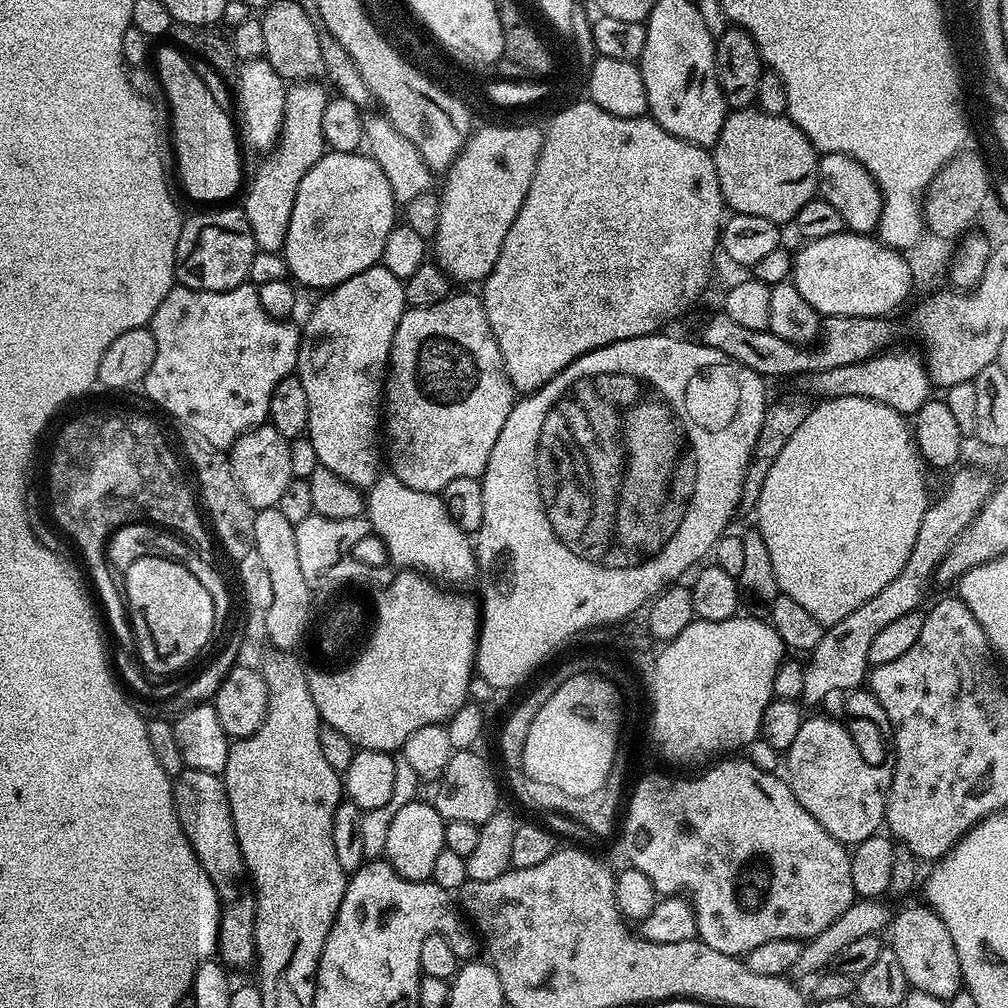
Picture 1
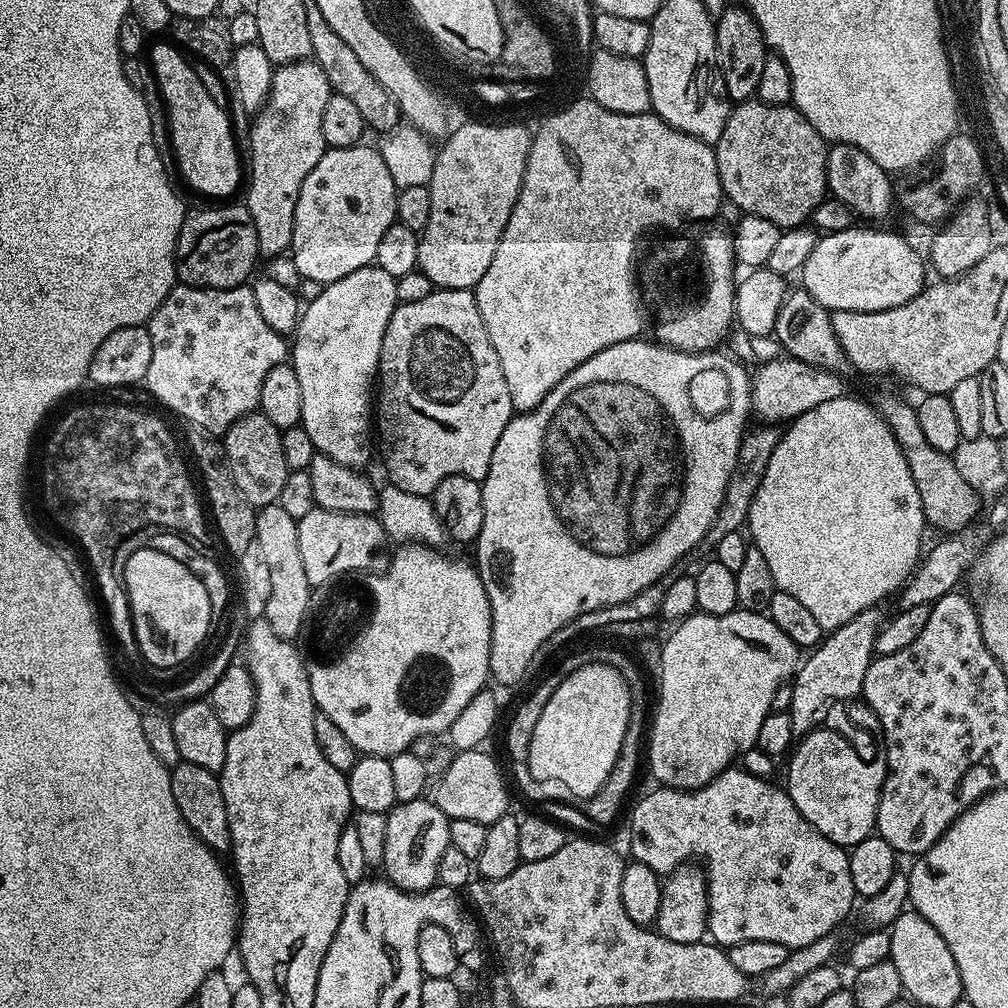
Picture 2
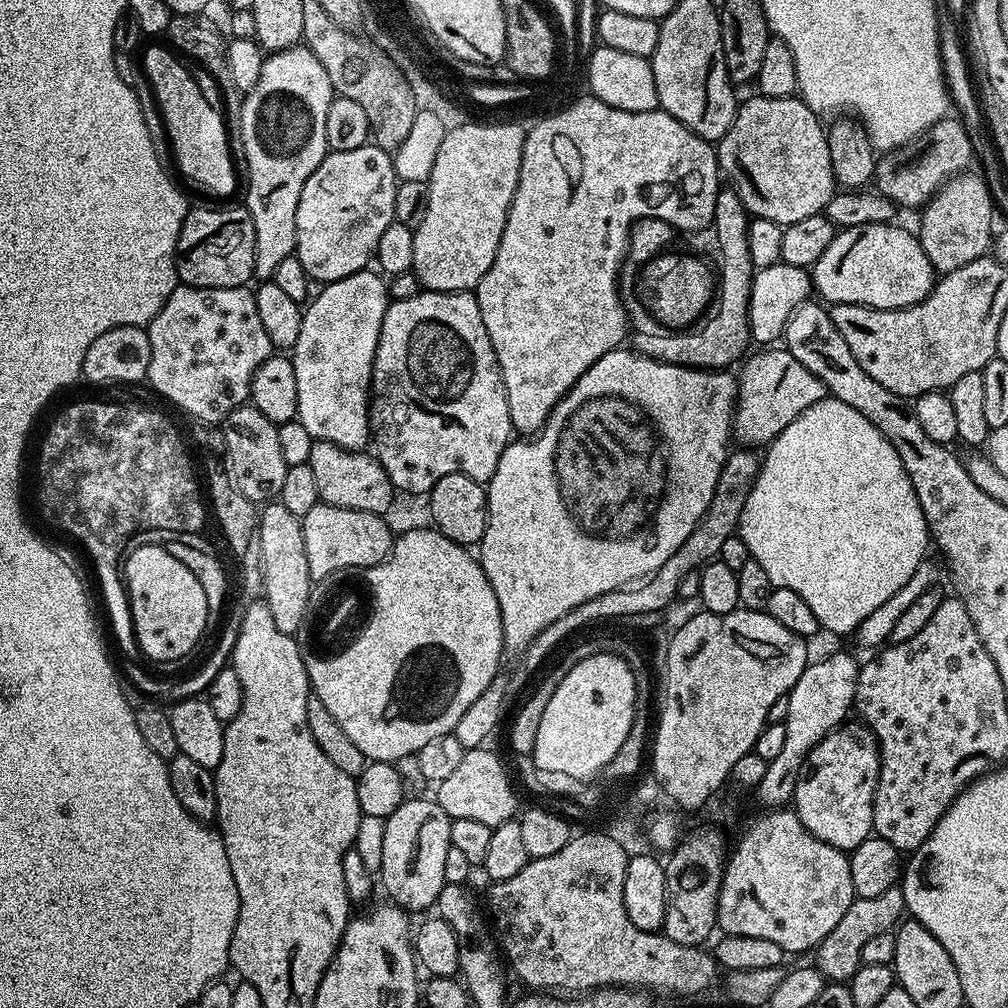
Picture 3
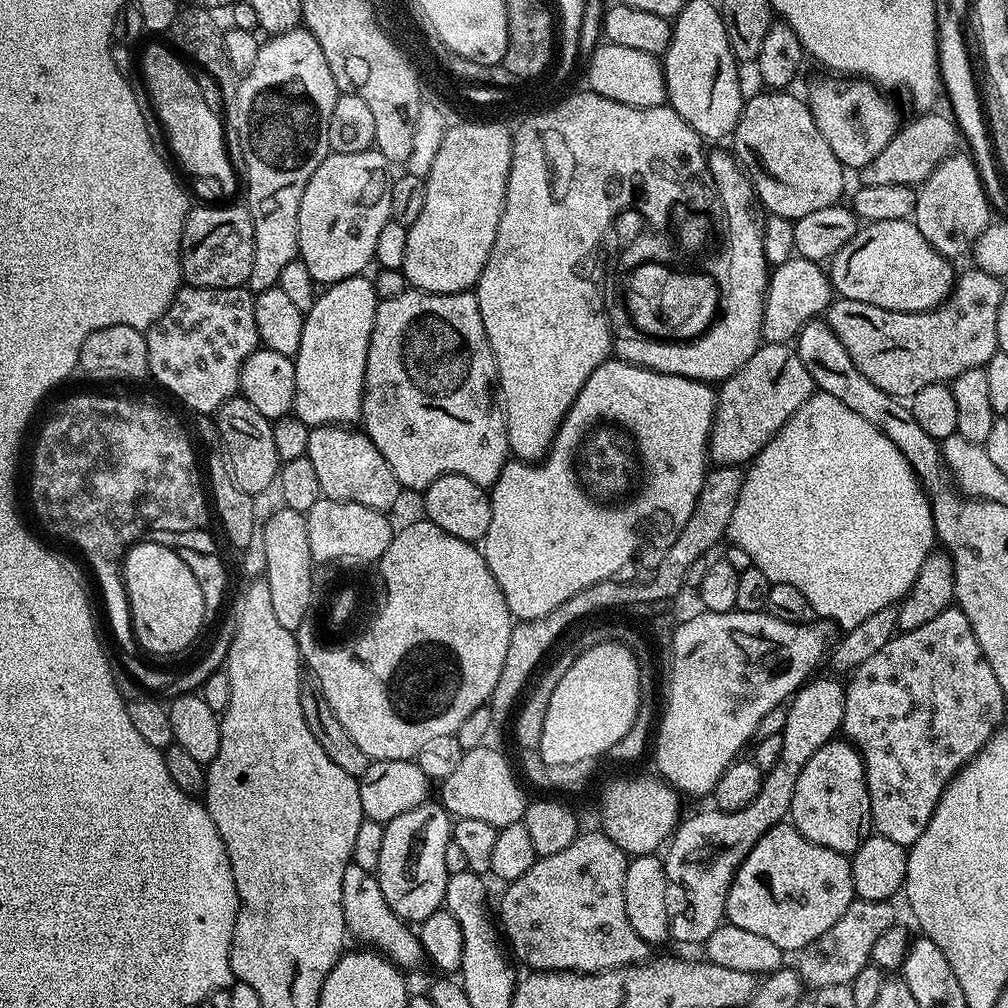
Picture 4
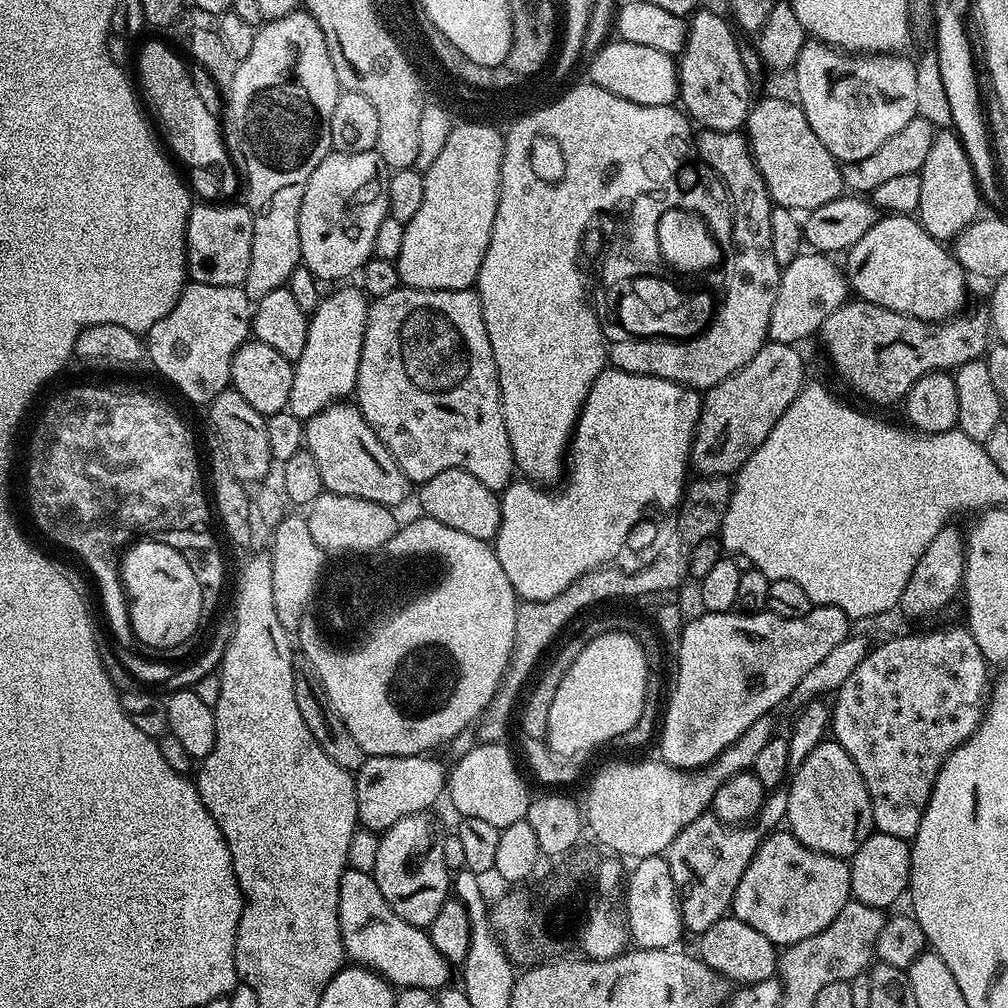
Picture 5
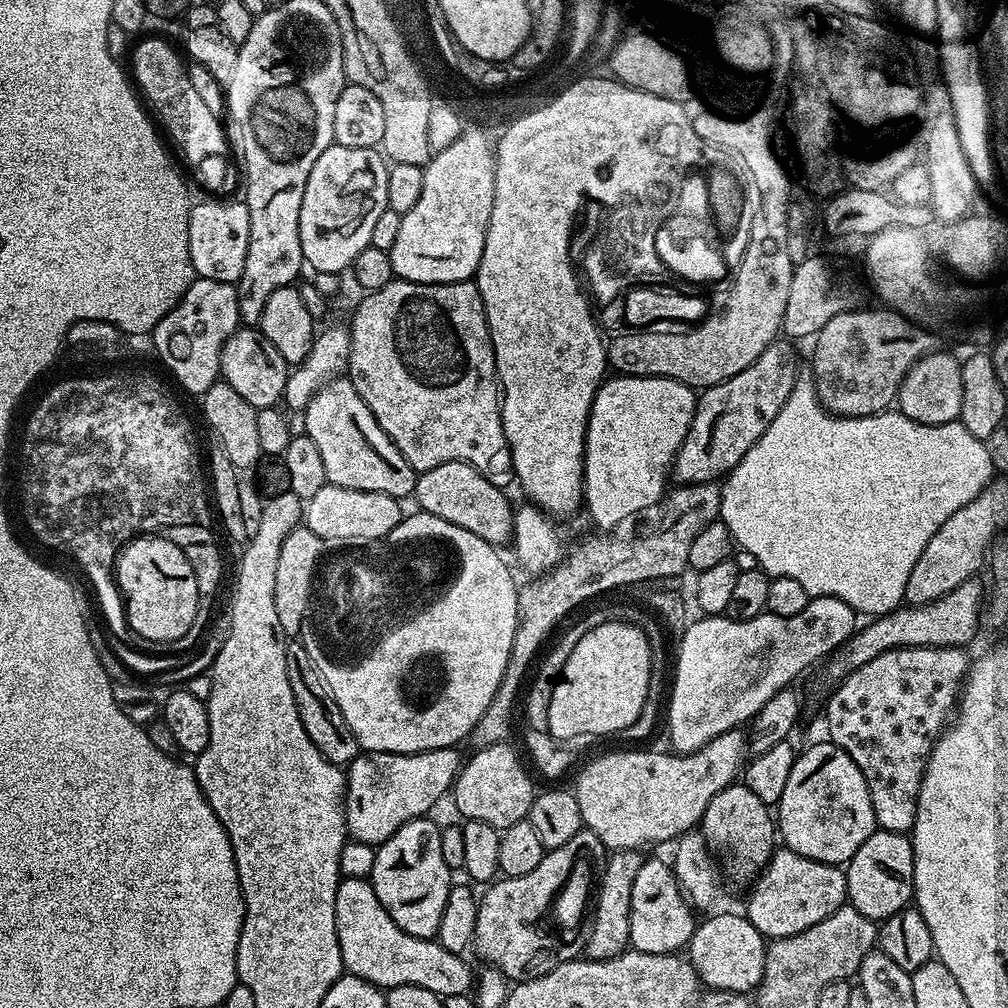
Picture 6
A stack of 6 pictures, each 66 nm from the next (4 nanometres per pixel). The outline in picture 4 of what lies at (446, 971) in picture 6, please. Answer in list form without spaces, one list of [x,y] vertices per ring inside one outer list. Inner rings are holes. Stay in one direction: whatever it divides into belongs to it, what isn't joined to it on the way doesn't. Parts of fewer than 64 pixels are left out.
[[[351,863],[346,866],[346,874],[342,874],[342,910],[344,926],[349,937],[361,940],[361,945],[375,950],[388,957],[397,968],[409,970],[416,968],[425,959],[420,945],[419,935],[412,932],[407,923],[394,915],[386,898],[382,894],[375,872],[362,870],[362,866]]]

